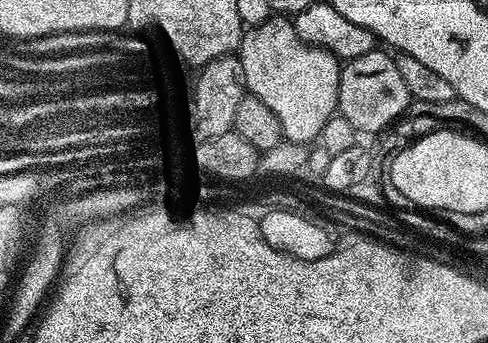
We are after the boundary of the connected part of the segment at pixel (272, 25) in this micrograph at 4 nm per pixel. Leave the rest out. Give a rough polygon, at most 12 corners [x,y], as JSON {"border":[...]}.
{"border":[[295,22],[248,27],[247,94],[283,138],[319,140],[338,111],[341,60]]}

